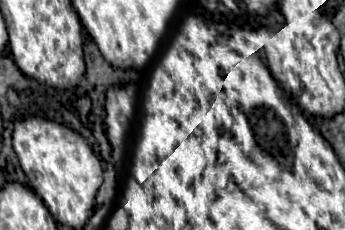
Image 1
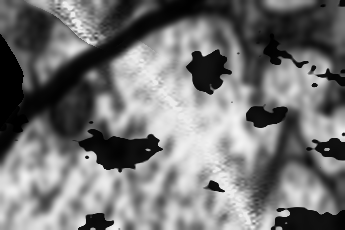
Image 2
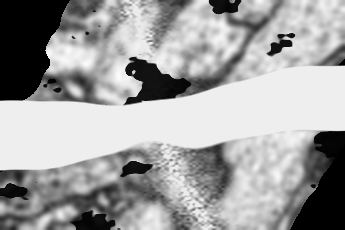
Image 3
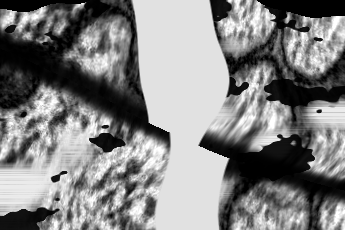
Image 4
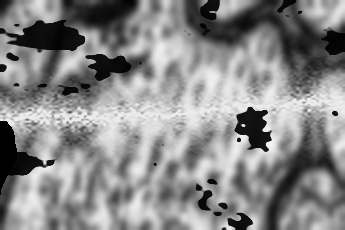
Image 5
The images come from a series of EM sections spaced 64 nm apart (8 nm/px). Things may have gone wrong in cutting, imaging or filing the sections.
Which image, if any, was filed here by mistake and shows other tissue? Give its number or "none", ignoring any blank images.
3

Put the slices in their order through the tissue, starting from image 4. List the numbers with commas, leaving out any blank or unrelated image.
4, 5, 2, 1

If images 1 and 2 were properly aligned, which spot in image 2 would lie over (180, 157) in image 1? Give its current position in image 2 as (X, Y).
(167, 137)

